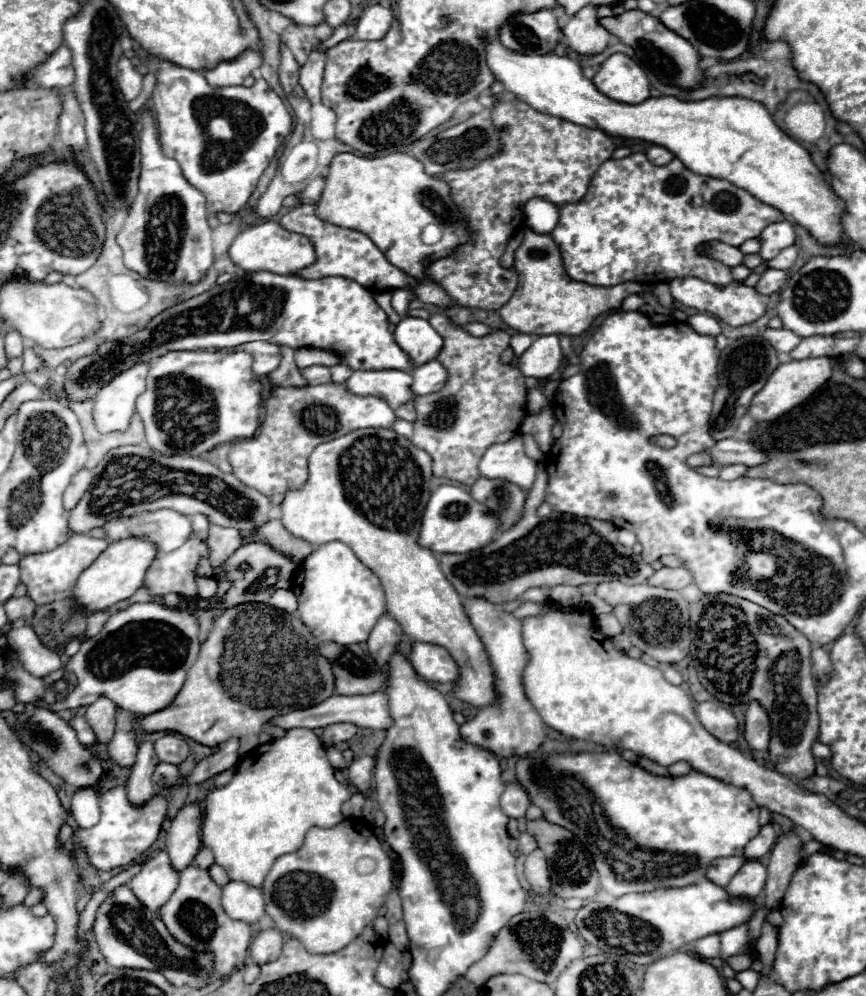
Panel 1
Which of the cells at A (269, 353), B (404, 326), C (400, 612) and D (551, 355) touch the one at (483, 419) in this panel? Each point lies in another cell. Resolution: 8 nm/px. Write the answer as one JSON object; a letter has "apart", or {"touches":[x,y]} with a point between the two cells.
{"A":"apart","B":{"touches":[438,333]},"C":{"touches":[426,453]},"D":{"touches":[520,372]}}

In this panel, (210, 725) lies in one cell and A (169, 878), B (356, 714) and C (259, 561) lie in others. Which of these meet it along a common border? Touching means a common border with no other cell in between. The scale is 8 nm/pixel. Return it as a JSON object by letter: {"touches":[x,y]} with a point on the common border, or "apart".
{"A":"apart","B":{"touches":[301,708]},"C":{"touches":[241,603]}}

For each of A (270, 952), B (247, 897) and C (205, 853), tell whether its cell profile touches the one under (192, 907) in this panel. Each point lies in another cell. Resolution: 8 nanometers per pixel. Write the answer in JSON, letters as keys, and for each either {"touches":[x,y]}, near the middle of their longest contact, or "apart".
{"A":{"touches":[249,946]},"B":{"touches":[228,914]},"C":{"touches":[200,866]}}

